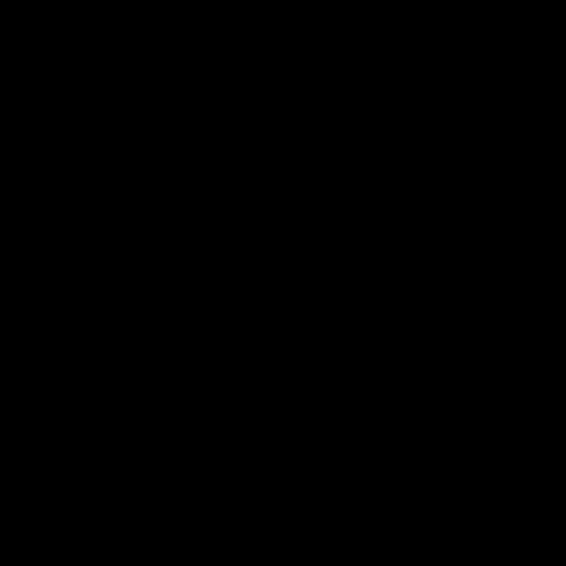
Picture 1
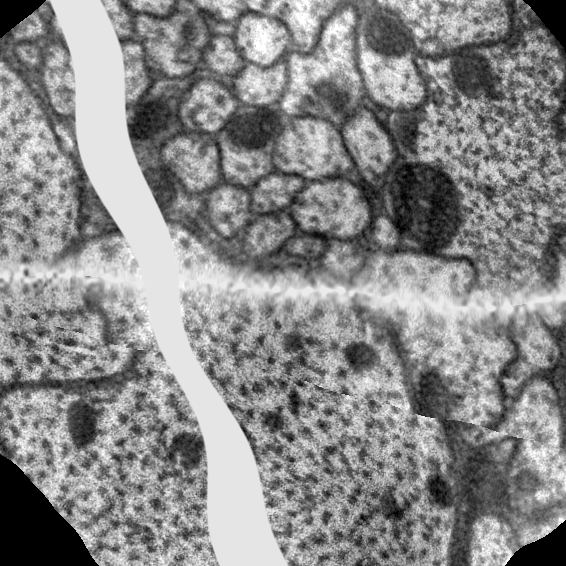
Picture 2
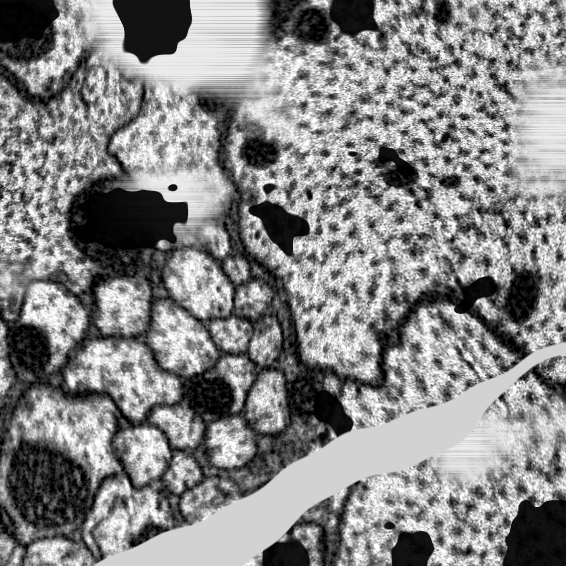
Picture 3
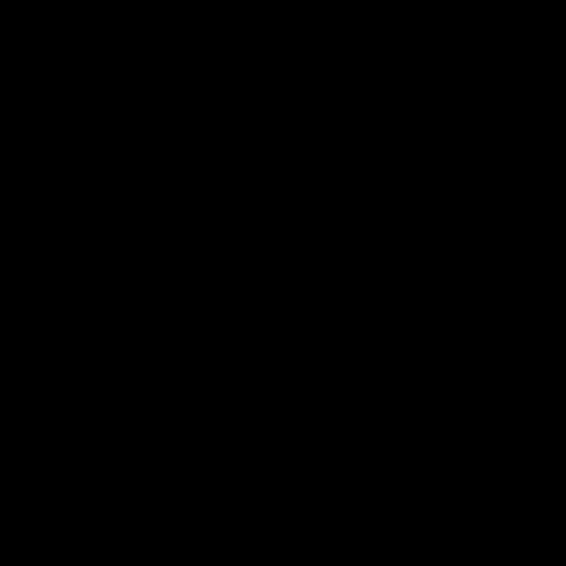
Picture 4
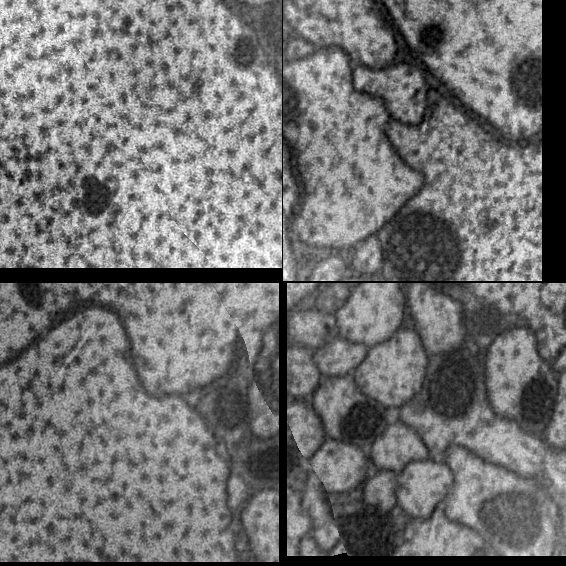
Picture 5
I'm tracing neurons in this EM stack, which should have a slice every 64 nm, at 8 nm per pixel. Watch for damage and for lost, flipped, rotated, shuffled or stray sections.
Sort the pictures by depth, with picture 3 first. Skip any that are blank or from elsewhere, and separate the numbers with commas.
3, 2, 5

